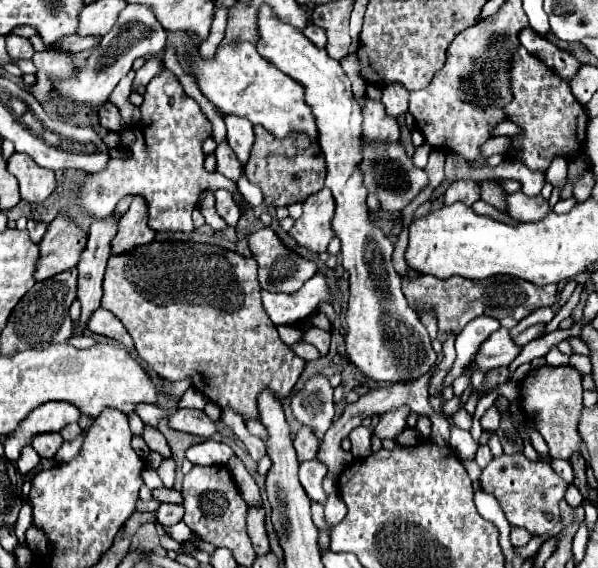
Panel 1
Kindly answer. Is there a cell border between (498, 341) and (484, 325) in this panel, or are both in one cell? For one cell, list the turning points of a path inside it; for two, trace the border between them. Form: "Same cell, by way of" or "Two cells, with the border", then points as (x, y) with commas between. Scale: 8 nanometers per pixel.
Two cells, with the border (466, 373), (468, 365), (470, 365), (473, 358), (476, 358), (479, 346), (485, 343), (485, 340), (500, 327)

